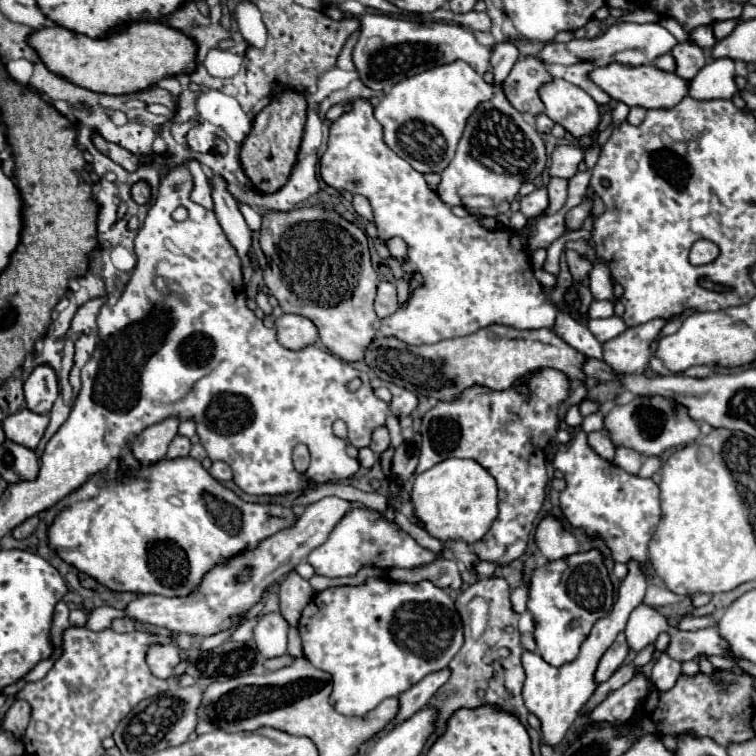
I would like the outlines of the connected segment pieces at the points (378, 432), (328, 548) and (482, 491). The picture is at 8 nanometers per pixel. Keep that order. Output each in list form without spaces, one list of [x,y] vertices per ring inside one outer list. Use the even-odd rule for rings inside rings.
[[[379,427],[379,429],[375,429],[373,431],[373,435],[371,435],[371,449],[379,455],[379,453],[383,453],[387,447],[389,447],[389,433],[387,433],[387,429],[385,427]]]
[[[355,507],[335,525],[327,541],[309,553],[309,563],[313,565],[317,575],[351,577],[361,567],[415,569],[415,567],[425,567],[441,557],[445,557],[443,551],[433,553],[421,547],[407,531],[403,531],[395,521],[385,519],[379,511],[367,507]]]
[[[445,459],[431,469],[419,473],[413,481],[411,503],[415,515],[425,523],[429,535],[439,541],[461,539],[469,545],[479,541],[491,525],[487,525],[497,509],[497,485],[487,469],[475,459]]]

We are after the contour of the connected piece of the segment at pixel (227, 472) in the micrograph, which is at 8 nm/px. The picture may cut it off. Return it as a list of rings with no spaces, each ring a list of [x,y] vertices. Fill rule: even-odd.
[[[215,461],[215,463],[211,465],[209,473],[211,473],[211,475],[217,479],[217,481],[229,481],[229,479],[233,477],[231,467],[229,467],[227,463],[223,463],[223,461]]]

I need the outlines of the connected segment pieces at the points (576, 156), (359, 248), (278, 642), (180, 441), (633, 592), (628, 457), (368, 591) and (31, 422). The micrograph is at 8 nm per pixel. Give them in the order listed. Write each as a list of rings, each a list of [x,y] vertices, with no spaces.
[[[355,99],[351,105],[351,111],[343,113],[337,121],[331,123],[327,151],[323,153],[319,161],[321,177],[327,185],[335,187],[337,191],[365,195],[375,213],[379,239],[387,243],[391,237],[401,237],[407,243],[407,259],[423,275],[423,285],[411,293],[409,301],[401,307],[401,311],[395,311],[391,317],[385,317],[381,321],[381,335],[397,337],[409,345],[425,345],[425,343],[435,343],[449,337],[469,335],[493,323],[507,325],[513,329],[541,329],[541,327],[553,329],[557,311],[553,303],[549,301],[549,295],[545,293],[545,289],[533,275],[531,253],[539,247],[549,247],[555,239],[559,239],[567,231],[565,213],[585,199],[591,174],[589,171],[577,173],[577,165],[583,161],[583,157],[585,157],[585,151],[573,145],[559,145],[555,147],[551,155],[549,177],[557,177],[557,175],[569,177],[567,201],[563,209],[559,209],[557,213],[545,215],[545,209],[549,207],[549,195],[545,187],[539,187],[533,193],[521,197],[521,213],[527,217],[527,227],[531,229],[529,237],[507,227],[487,229],[479,223],[483,215],[477,215],[477,213],[471,213],[465,217],[453,215],[451,207],[445,205],[439,199],[439,195],[427,187],[423,173],[415,171],[407,161],[403,161],[397,153],[393,153],[387,147],[387,143],[383,141],[381,125],[373,117],[373,105],[369,103],[369,99]]]
[[[295,207],[287,213],[279,213],[273,209],[261,209],[261,251],[267,259],[267,269],[263,271],[265,285],[271,295],[279,301],[283,313],[295,313],[311,319],[319,331],[321,343],[343,361],[361,361],[365,347],[373,341],[375,329],[373,321],[377,319],[373,311],[373,299],[377,291],[377,273],[371,265],[367,235],[355,223],[343,219],[335,211],[327,211],[321,207]]]
[[[267,613],[259,619],[253,631],[253,639],[263,657],[271,659],[287,653],[287,631],[289,625],[281,613]]]
[[[177,435],[171,445],[169,445],[169,451],[167,451],[167,457],[169,459],[175,459],[175,457],[187,457],[189,455],[189,449],[191,449],[191,443],[187,437],[183,435]]]
[[[629,561],[627,565],[629,565],[629,575],[623,579],[623,583],[619,587],[619,595],[617,595],[617,601],[615,601],[615,607],[613,607],[609,619],[607,621],[597,621],[593,625],[591,633],[581,643],[581,649],[579,649],[579,655],[575,657],[575,661],[571,661],[567,665],[561,665],[561,667],[553,667],[553,665],[547,665],[547,661],[543,661],[543,657],[535,651],[525,649],[523,655],[521,655],[521,663],[523,663],[525,675],[527,675],[525,685],[523,685],[523,699],[525,699],[527,709],[541,719],[543,743],[547,743],[551,747],[555,747],[563,741],[565,733],[569,731],[569,727],[577,719],[579,711],[583,709],[583,705],[589,701],[589,697],[597,689],[595,669],[597,669],[599,659],[611,647],[615,637],[625,629],[629,613],[637,605],[643,603],[643,595],[645,595],[645,587],[647,587],[645,573],[641,571],[639,563],[635,563],[635,561]]]
[[[619,447],[615,451],[615,459],[613,459],[615,465],[619,465],[621,469],[625,469],[627,473],[633,473],[637,475],[641,463],[643,463],[643,457],[635,451],[635,449],[627,449],[627,447]]]
[[[369,579],[361,587],[335,587],[317,593],[303,609],[299,621],[303,655],[313,667],[333,675],[331,705],[341,715],[361,717],[375,709],[383,699],[397,697],[419,683],[425,675],[441,671],[463,645],[463,623],[453,599],[431,581],[415,585],[389,579]]]
[[[21,407],[17,413],[7,415],[3,421],[3,429],[5,429],[7,439],[11,439],[19,445],[25,445],[29,449],[37,447],[47,425],[49,425],[47,413],[35,413],[27,407]]]

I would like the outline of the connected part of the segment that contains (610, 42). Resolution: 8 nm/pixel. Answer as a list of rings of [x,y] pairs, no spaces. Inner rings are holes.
[[[615,23],[611,25],[601,37],[595,39],[573,39],[569,43],[555,43],[549,41],[545,47],[537,53],[537,57],[549,65],[549,63],[559,63],[559,65],[575,65],[581,61],[595,61],[595,65],[609,65],[613,61],[625,63],[625,65],[651,65],[655,57],[669,53],[677,45],[677,39],[659,23]]]

